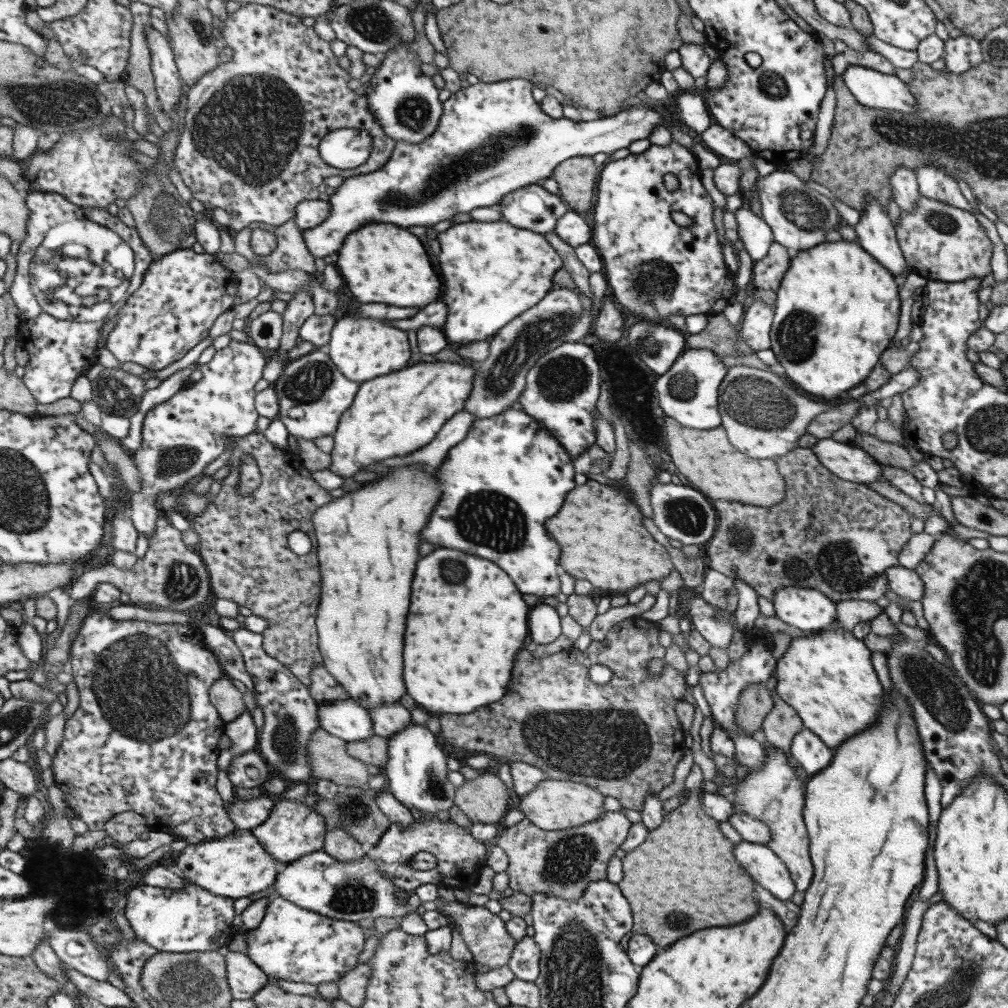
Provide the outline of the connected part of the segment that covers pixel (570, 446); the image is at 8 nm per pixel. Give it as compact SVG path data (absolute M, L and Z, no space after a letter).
M565 342L544 352L527 371L517 404L537 420L574 461L595 443L595 402L599 396L599 364L593 350L582 342Z

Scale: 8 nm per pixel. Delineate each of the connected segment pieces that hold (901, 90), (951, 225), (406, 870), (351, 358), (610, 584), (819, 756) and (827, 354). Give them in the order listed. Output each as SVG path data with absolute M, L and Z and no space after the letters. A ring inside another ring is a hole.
M848 66L835 79L841 80L861 106L905 114L916 112L914 96L895 75L882 74L862 66Z
M919 195L910 211L901 211L894 233L906 266L927 281L954 283L990 272L991 241L972 213Z
M420 816L408 827L399 823L390 823L365 856L376 862L380 875L387 877L396 888L413 891L422 884L447 885L457 888L470 888L476 879L479 866L487 855L488 845L467 833L465 827L448 820L442 822L435 816ZM417 852L428 852L436 858L436 865L427 870L415 870L406 865Z
M341 317L332 326L325 351L338 371L350 381L364 383L372 378L405 368L409 360L409 344L403 330L385 326L369 318Z
M587 479L584 484L574 487L565 496L563 506L559 508L559 512L553 518L545 520L545 530L559 544L561 556L559 556L557 564L567 574L571 574L573 578L583 578L601 591L615 590L615 592L619 592L618 594L626 594L648 580L659 582L674 568L663 546L645 531L641 524L642 517L631 493L628 493L627 490L615 490L615 487L604 486L594 480Z
M805 727L793 736L790 744L790 755L809 776L823 770L829 764L833 753L831 750Z
M840 239L834 242L823 241L814 247L800 250L793 253L787 270L781 277L776 299L773 304L773 318L770 326L769 338L770 348L776 357L777 362L784 368L784 374L788 382L799 386L813 396L819 396L824 402L840 402L844 400L844 392L850 388L856 387L872 370L877 366L880 354L891 345L891 338L898 327L899 318L899 297L897 297L897 287L899 281L882 265L876 258L873 258L868 252L865 252L857 241L847 241Z

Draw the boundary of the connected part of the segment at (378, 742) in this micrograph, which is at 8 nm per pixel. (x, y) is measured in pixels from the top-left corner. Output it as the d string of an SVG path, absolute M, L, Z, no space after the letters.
M375 734L360 741L346 742L344 747L349 756L365 763L370 769L383 768L387 762L386 738Z

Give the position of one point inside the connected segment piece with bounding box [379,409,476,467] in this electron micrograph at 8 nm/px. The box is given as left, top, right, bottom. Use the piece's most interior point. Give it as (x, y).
(455, 429)

